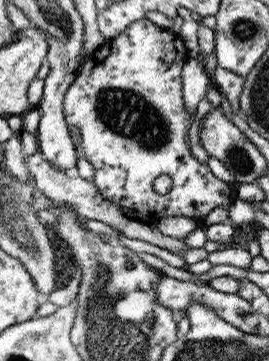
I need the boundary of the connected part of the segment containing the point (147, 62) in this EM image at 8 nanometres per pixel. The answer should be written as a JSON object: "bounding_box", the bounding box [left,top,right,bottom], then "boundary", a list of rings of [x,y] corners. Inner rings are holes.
{"bounding_box":[62,18,239,220],"boundary":[[[147,18],[133,21],[131,25],[127,25],[121,33],[115,37],[106,39],[91,55],[85,56],[77,68],[75,79],[73,83],[67,88],[62,102],[62,114],[64,115],[65,123],[68,129],[76,129],[79,133],[79,145],[75,147],[76,154],[81,154],[87,158],[87,162],[93,167],[93,181],[97,192],[103,199],[111,201],[123,211],[131,210],[133,218],[139,220],[158,220],[159,218],[167,216],[185,216],[187,218],[196,219],[196,217],[205,217],[213,208],[225,208],[230,205],[239,196],[238,187],[234,184],[229,184],[217,180],[211,174],[209,167],[205,164],[200,164],[189,151],[189,147],[185,140],[188,140],[188,127],[193,121],[192,114],[186,110],[182,99],[182,85],[180,82],[181,66],[186,60],[184,46],[179,36],[173,32],[157,28],[155,24],[151,24]],[[161,174],[167,174],[171,177],[171,189],[163,195],[156,194],[152,190],[152,183],[154,178]]]}

